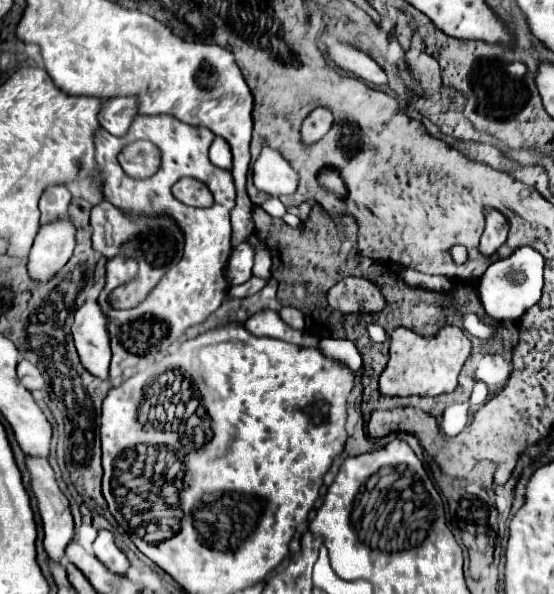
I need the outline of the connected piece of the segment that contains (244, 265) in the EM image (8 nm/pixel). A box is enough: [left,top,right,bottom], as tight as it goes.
[224,244,254,284]

